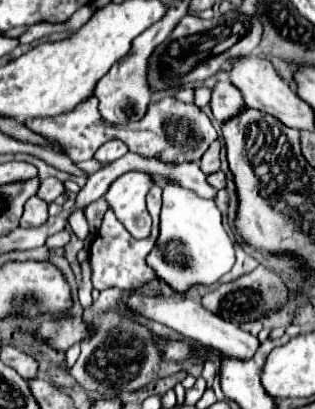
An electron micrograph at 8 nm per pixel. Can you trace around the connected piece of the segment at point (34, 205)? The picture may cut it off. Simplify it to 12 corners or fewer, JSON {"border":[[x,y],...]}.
{"border":[[39,197],[25,203],[21,227],[39,227],[47,221],[47,203]]}

